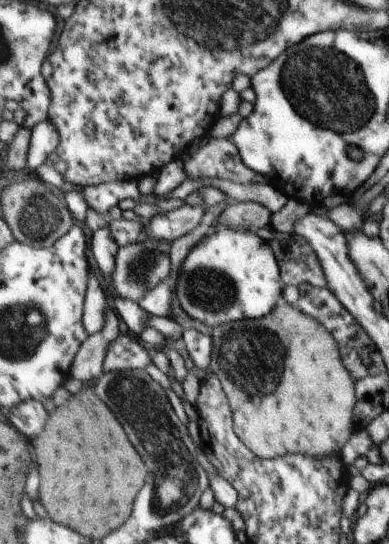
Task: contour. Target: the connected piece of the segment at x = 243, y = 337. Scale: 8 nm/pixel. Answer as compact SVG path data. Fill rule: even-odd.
M282 299L279 306L260 319L245 319L216 326L211 335L213 358L210 369L227 394L231 410L234 413L234 428L241 441L262 458L276 458L284 454L310 454L326 456L344 448L355 431L354 406L356 406L356 383L346 370L339 344L328 332L326 326L318 320L304 314L295 304L290 305ZM256 390L270 390L272 394L264 396L256 404Z

